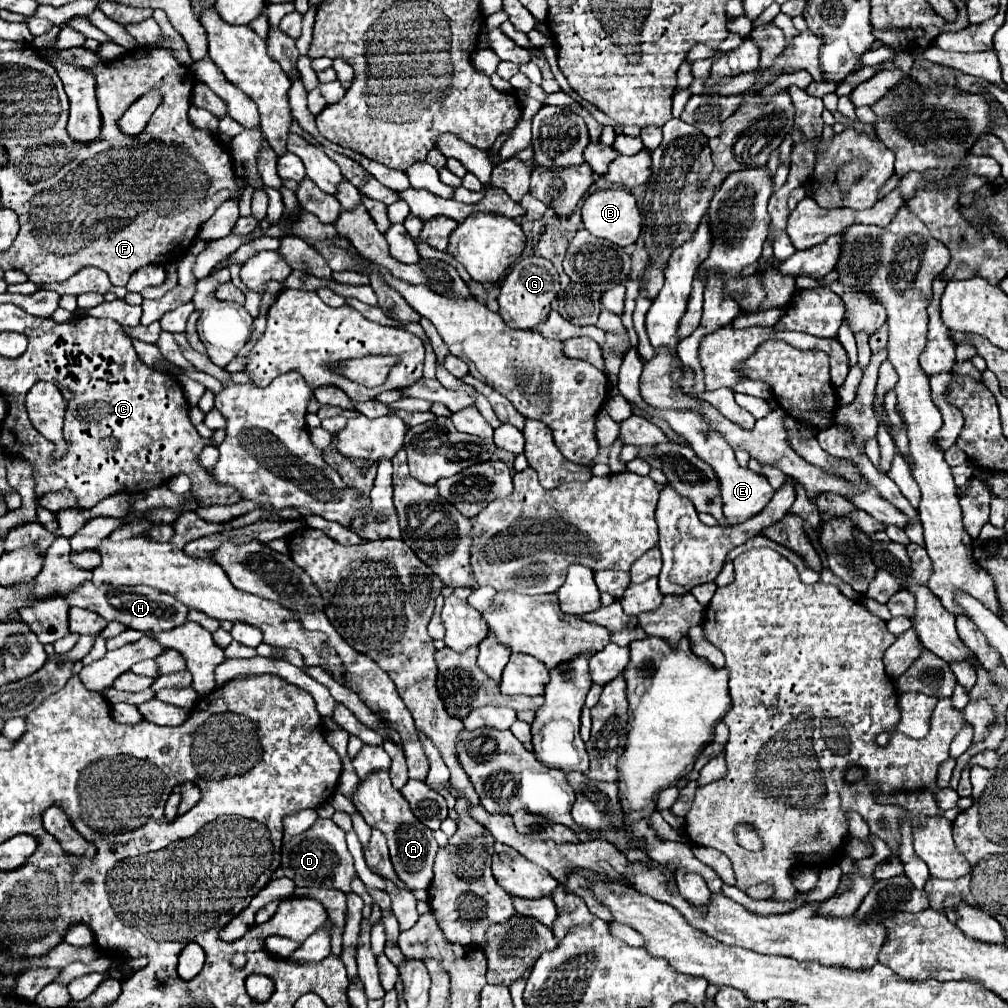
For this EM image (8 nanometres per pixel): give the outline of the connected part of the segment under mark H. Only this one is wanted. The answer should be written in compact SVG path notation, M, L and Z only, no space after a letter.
M92 583L82 585L74 593L66 595L64 601L68 605L84 607L90 609L98 615L102 615L106 621L118 621L126 625L128 629L136 631L150 631L150 633L160 633L160 631L170 631L174 627L184 625L188 619L188 607L180 603L176 597L170 597L168 593L162 593L158 589L146 587L146 585L136 585L136 587L114 587L114 585L100 585L98 589Z

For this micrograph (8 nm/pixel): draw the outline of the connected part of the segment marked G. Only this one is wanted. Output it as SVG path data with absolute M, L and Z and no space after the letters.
M524 257L520 259L512 271L504 277L500 285L500 315L508 327L514 329L534 329L538 323L546 321L550 313L550 303L556 299L560 291L560 281L558 281L558 271L556 267L542 257Z

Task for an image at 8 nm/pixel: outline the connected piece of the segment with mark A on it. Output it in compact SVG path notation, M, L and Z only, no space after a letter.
M374 771L368 777L364 777L352 795L352 803L356 805L356 809L362 813L362 817L372 829L378 829L386 835L392 865L398 877L406 883L406 887L426 889L432 881L432 865L434 865L434 855L438 851L438 843L432 831L412 815L408 801L402 797L402 793L392 787L388 771Z

